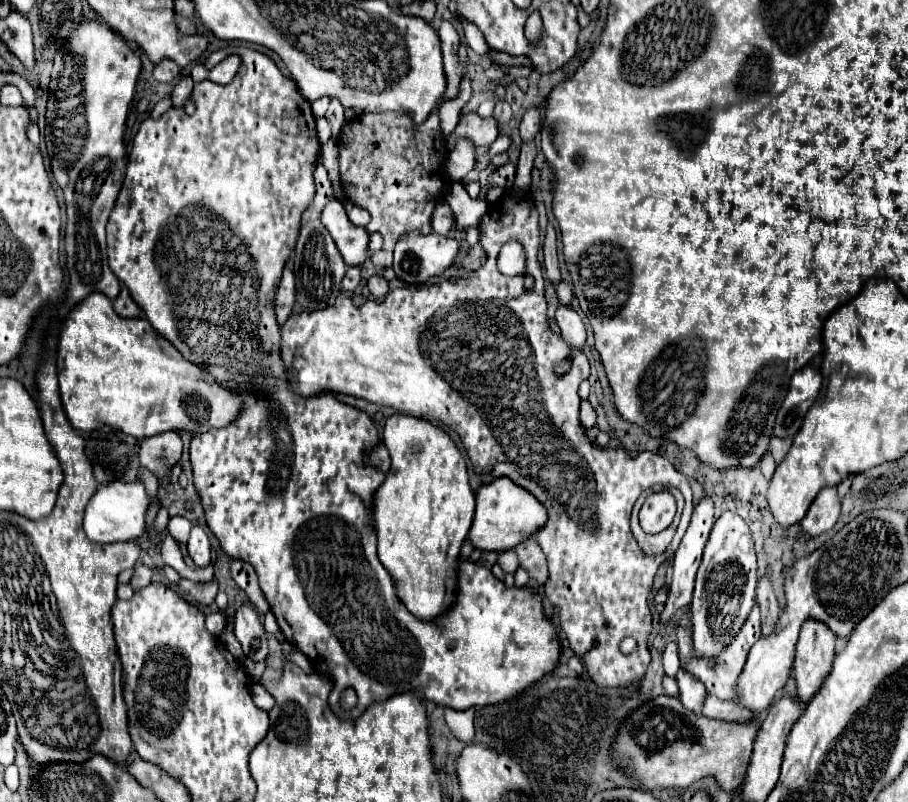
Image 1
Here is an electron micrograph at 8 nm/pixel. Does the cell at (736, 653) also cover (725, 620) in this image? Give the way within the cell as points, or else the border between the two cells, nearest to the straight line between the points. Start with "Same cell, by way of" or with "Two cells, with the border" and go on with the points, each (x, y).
Two cells, with the border (717, 657), (731, 644), (737, 632), (741, 631), (746, 620)

